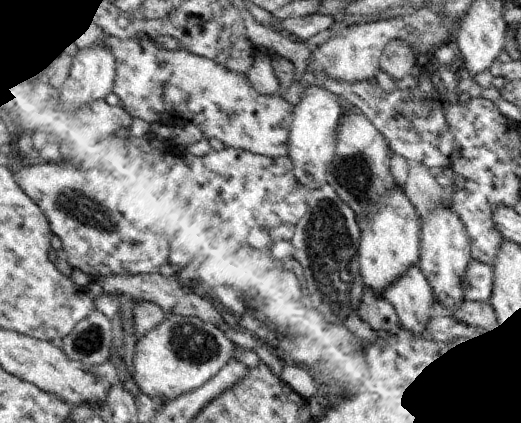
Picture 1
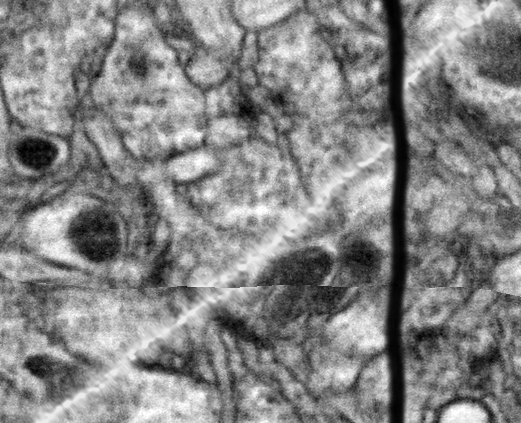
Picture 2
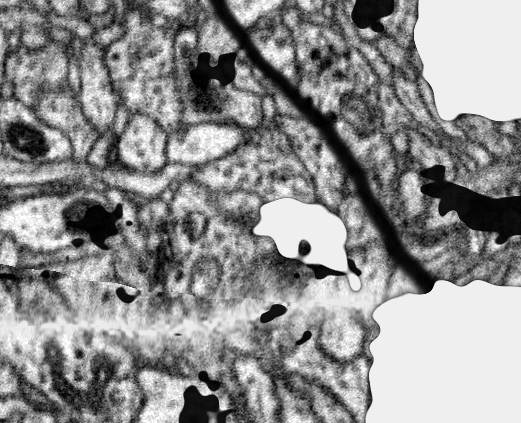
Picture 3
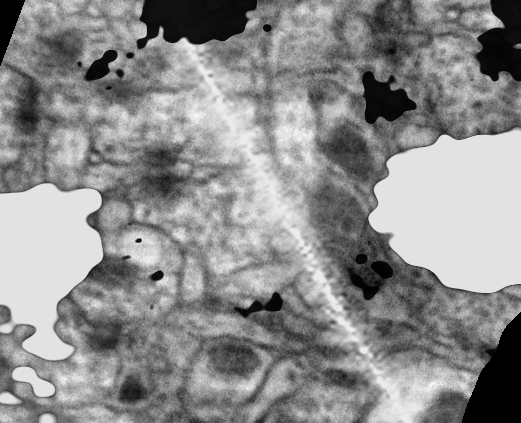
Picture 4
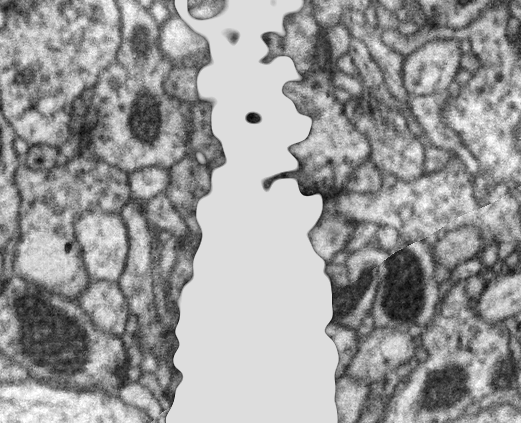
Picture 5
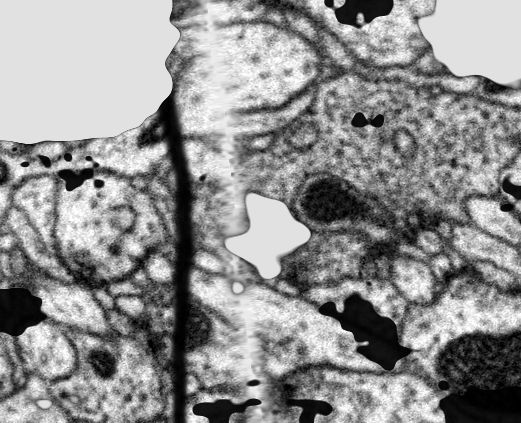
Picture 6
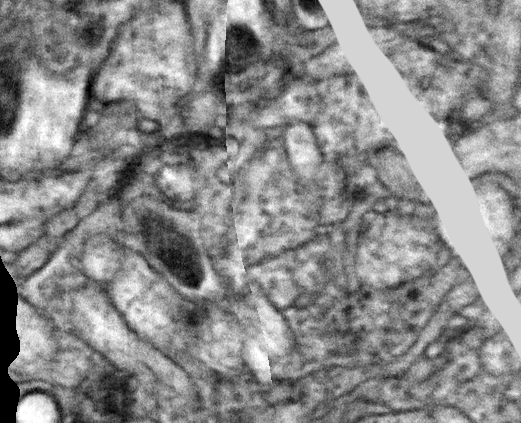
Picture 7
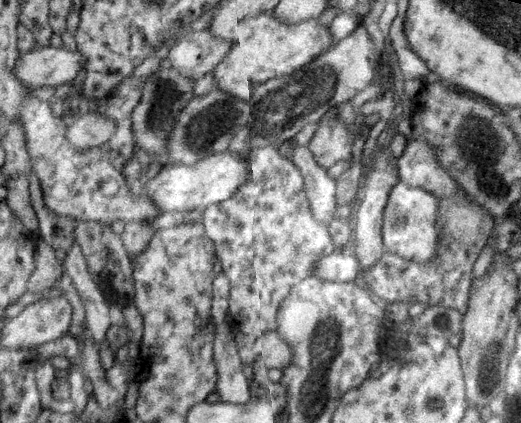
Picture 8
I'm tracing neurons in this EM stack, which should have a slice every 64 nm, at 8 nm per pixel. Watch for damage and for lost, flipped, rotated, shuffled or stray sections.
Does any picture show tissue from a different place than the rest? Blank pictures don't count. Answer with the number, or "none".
6

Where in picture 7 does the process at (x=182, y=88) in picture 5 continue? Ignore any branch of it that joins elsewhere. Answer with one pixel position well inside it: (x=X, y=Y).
(x=397, y=173)

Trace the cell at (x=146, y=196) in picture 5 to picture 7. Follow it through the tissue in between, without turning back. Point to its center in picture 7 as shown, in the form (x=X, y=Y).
(x=304, y=158)

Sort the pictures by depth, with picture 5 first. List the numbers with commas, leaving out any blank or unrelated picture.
5, 8, 4, 1, 2, 7, 3

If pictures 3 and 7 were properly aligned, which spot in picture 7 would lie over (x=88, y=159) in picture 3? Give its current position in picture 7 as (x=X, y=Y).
(x=295, y=47)

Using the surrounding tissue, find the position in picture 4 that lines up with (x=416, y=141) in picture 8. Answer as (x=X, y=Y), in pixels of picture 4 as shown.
(x=312, y=377)

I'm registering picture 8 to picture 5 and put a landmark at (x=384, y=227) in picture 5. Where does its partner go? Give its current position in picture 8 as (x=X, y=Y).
(x=132, y=178)

